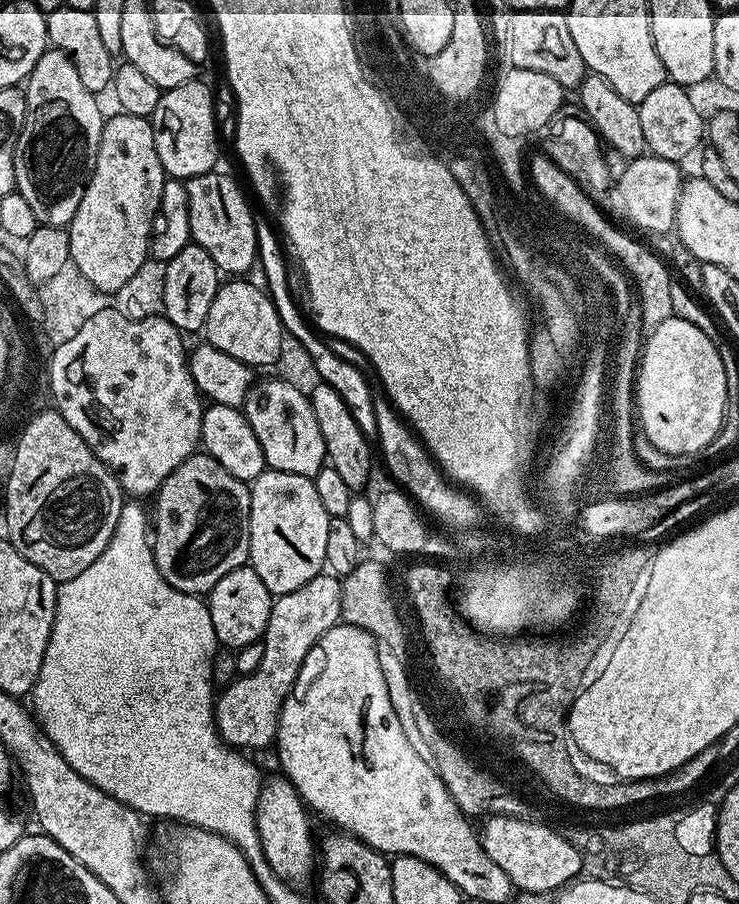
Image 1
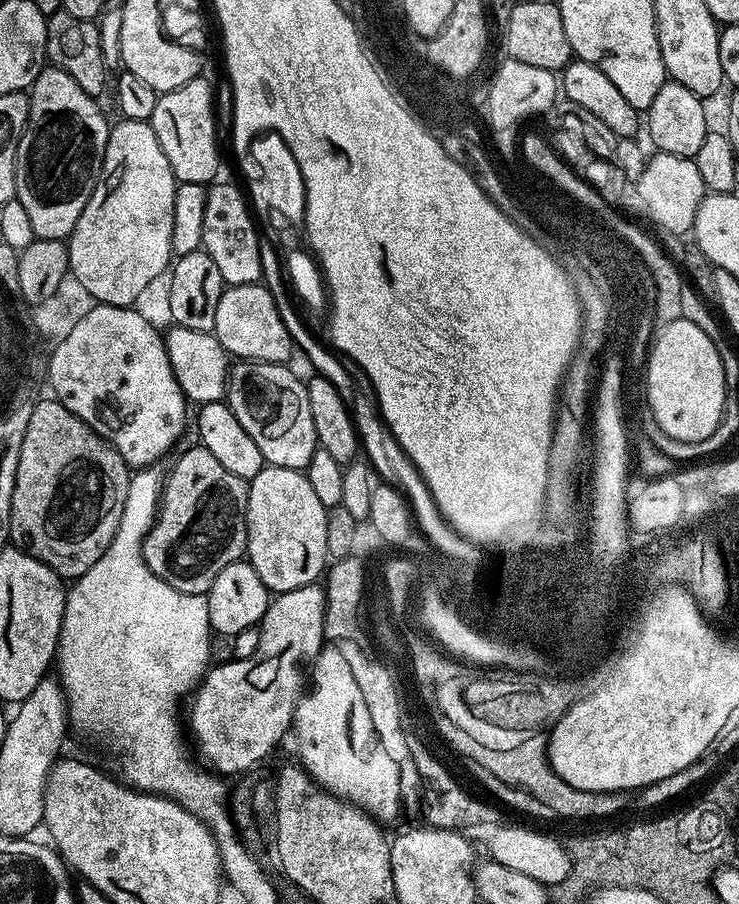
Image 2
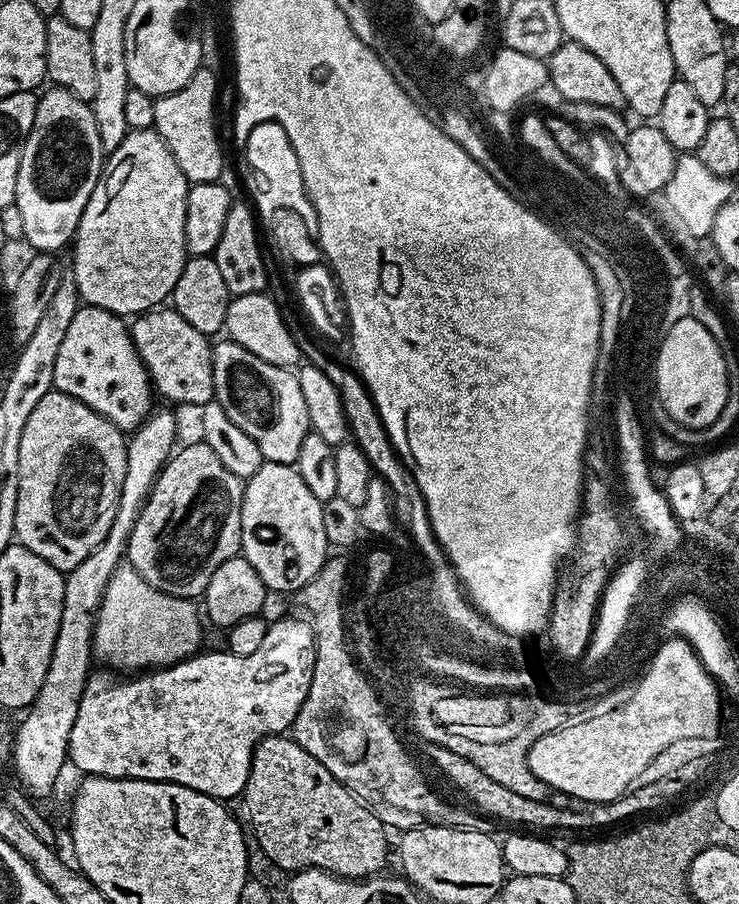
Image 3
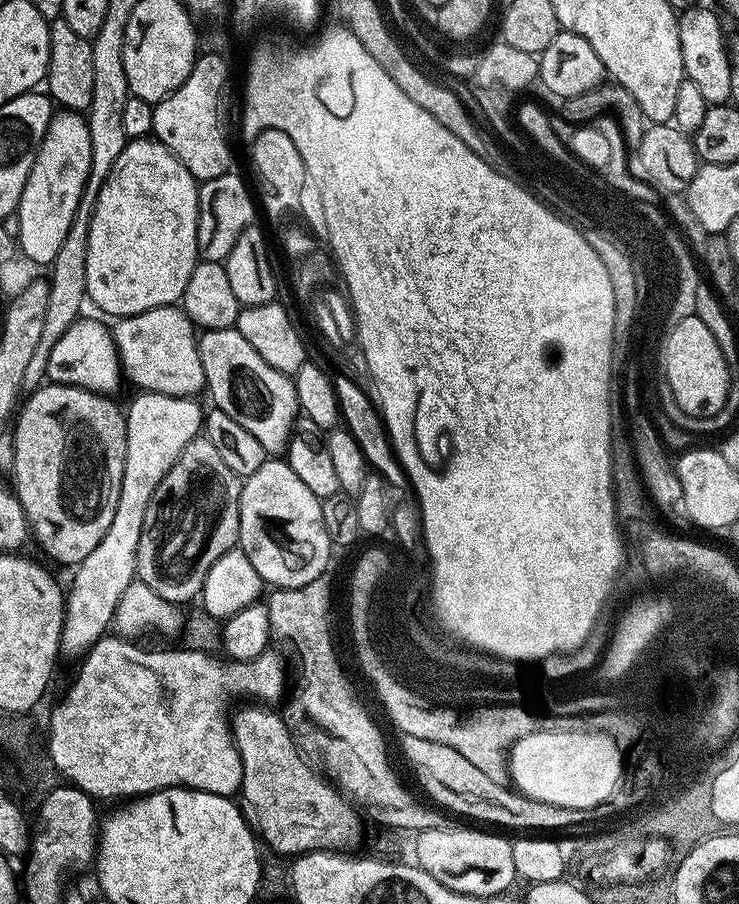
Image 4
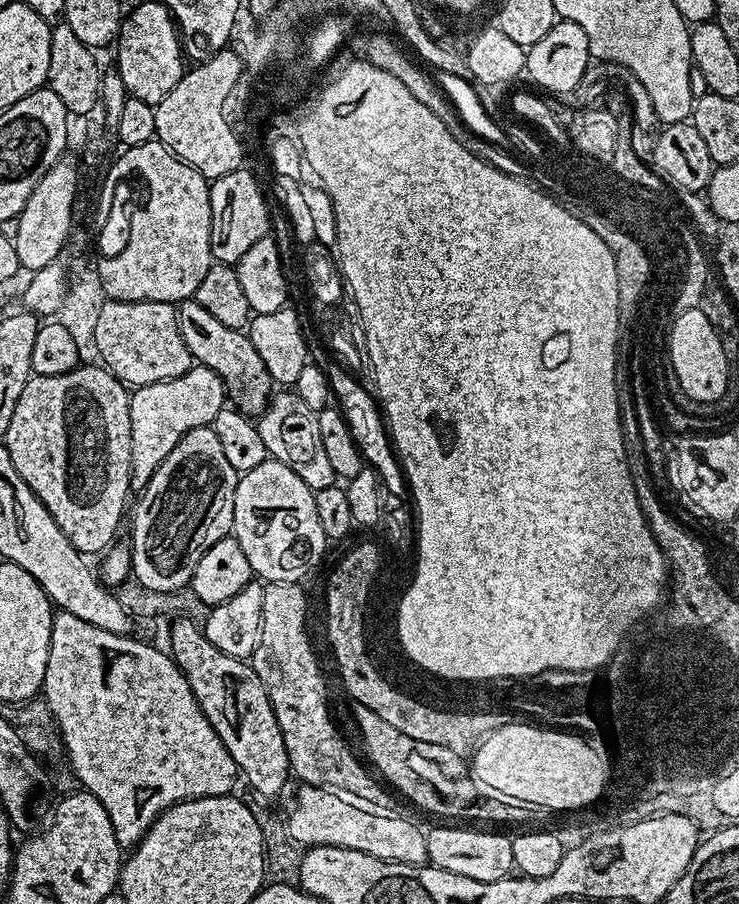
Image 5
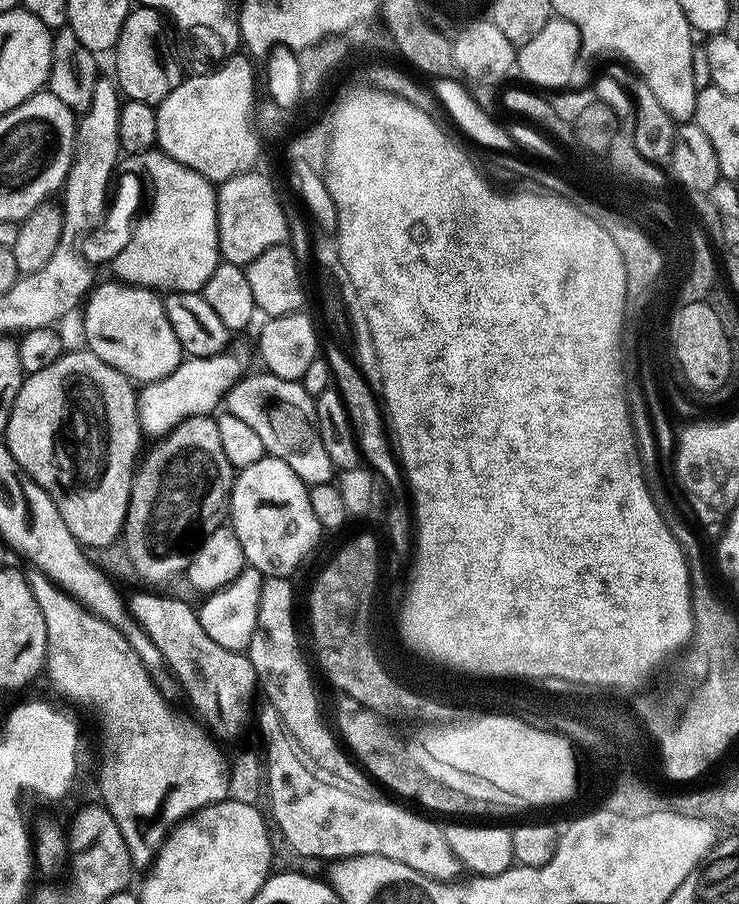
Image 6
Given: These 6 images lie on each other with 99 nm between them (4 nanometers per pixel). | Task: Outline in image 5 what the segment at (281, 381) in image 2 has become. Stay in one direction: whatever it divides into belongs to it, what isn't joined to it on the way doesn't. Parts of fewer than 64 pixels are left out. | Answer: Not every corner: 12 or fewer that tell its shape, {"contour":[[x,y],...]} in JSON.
{"contour":[[194,298],[178,319],[197,365],[222,378],[231,407],[263,412],[274,381],[241,329]]}

